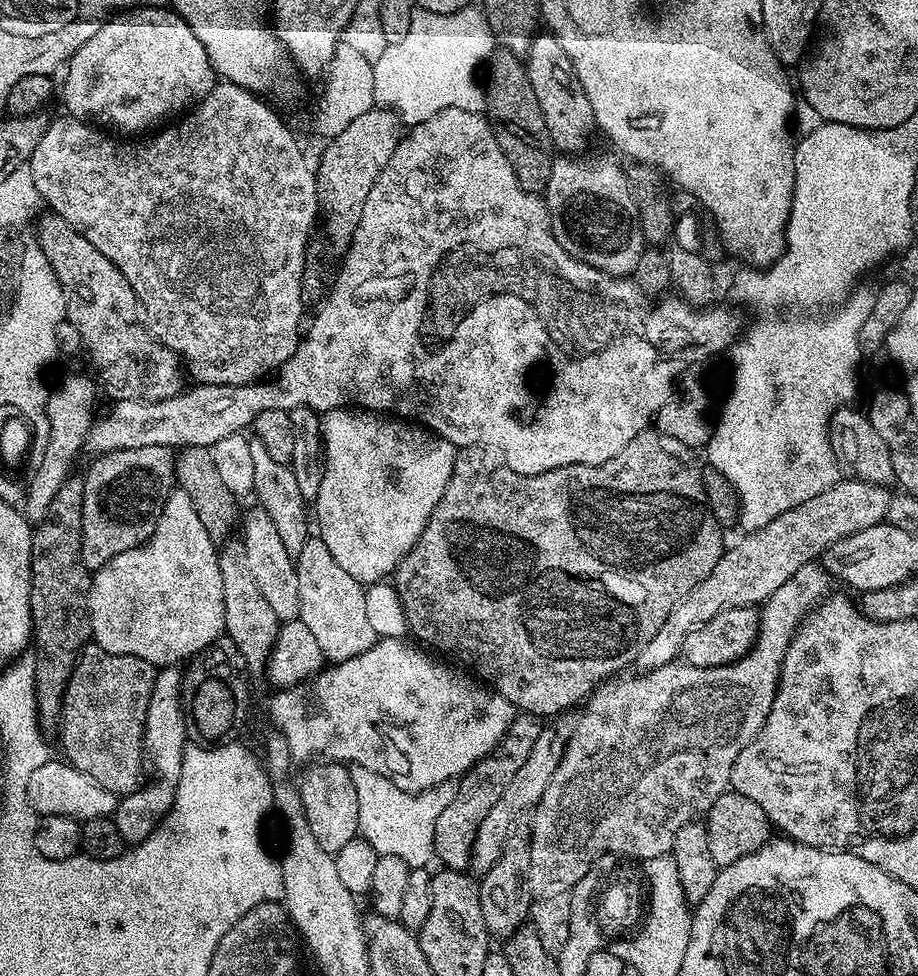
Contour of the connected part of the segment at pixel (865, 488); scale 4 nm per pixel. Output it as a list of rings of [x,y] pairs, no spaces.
[[[841,478],[834,486],[830,486],[830,490],[814,494],[814,498],[806,498],[806,502],[798,502],[793,508],[786,510],[786,514],[778,514],[774,522],[766,522],[766,526],[762,526],[756,532],[741,535],[741,540],[733,548],[732,545],[725,547],[714,570],[710,570],[710,574],[706,574],[706,578],[702,578],[702,582],[698,582],[698,586],[694,586],[694,590],[690,590],[690,594],[686,594],[686,598],[682,598],[682,602],[674,606],[674,610],[670,610],[666,622],[658,626],[658,634],[654,634],[654,638],[650,638],[650,642],[646,642],[646,646],[641,650],[639,663],[644,663],[645,669],[673,663],[680,656],[680,647],[686,634],[710,622],[714,614],[727,608],[763,605],[770,598],[770,594],[774,594],[774,590],[778,590],[778,586],[786,582],[786,578],[794,578],[795,572],[803,564],[819,561],[826,549],[834,546],[834,542],[850,538],[850,534],[858,534],[858,530],[870,530],[870,526],[885,523],[889,497],[889,489],[883,484],[871,484],[855,478]]]

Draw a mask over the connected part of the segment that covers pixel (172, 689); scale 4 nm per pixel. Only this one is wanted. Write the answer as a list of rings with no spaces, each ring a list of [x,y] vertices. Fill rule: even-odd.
[[[164,666],[157,671],[144,727],[144,754],[150,765],[151,775],[152,772],[156,775],[156,781],[152,785],[149,783],[141,786],[136,792],[123,797],[116,805],[116,825],[125,842],[132,846],[157,831],[158,825],[172,811],[172,803],[176,801],[176,787],[182,774],[182,758],[190,736],[184,723],[184,707],[180,701],[181,679],[182,672],[179,667]]]

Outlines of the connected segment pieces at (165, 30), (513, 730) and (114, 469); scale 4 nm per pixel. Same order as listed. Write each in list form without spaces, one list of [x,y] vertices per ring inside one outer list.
[[[168,6],[130,8],[103,21],[98,34],[70,57],[63,76],[67,115],[105,129],[144,133],[163,116],[191,109],[218,82],[202,42]]]
[[[527,714],[517,715],[506,734],[498,742],[498,746],[487,752],[469,772],[459,777],[454,798],[438,814],[438,822],[434,822],[434,856],[441,860],[448,870],[464,870],[469,867],[472,858],[474,838],[478,834],[478,826],[482,826],[482,818],[490,811],[490,806],[502,798],[502,790],[506,790],[510,778],[526,762],[526,754],[534,747],[538,738],[541,721]]]
[[[142,446],[97,455],[83,473],[82,562],[89,570],[106,566],[110,558],[145,544],[158,526],[164,501],[177,487],[176,456],[166,446]]]

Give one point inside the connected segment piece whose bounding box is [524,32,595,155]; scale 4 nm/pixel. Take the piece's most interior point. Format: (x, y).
(566, 110)

